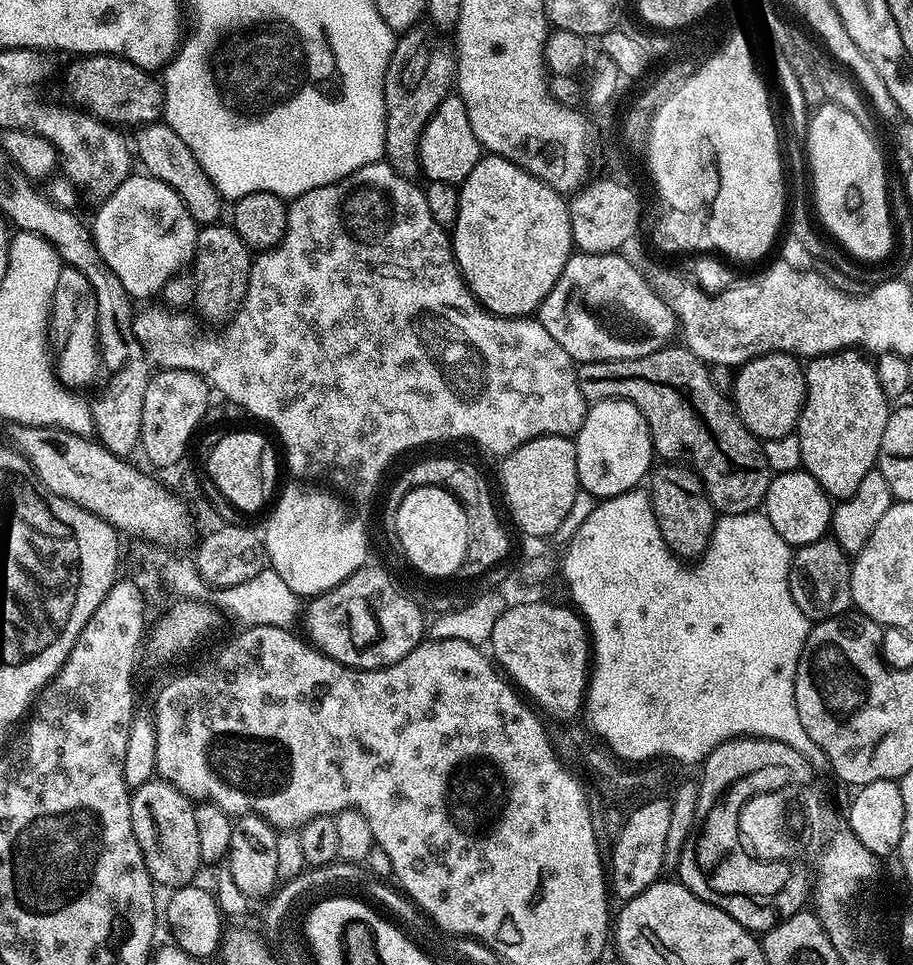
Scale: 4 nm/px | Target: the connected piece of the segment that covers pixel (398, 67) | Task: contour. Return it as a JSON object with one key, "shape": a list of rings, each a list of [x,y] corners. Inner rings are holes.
{"shape":[[[409,30],[397,39],[396,48],[386,70],[384,79],[384,154],[383,159],[400,176],[415,181],[421,175],[420,139],[426,122],[438,110],[438,106],[447,98],[454,88],[454,60],[440,48],[432,48],[432,44],[420,33],[420,30]]]}

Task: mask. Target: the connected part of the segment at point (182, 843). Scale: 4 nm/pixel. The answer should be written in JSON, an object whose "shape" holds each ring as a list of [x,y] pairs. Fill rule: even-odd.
{"shape":[[[153,778],[145,782],[141,788],[131,793],[132,797],[132,837],[142,850],[143,860],[146,862],[148,873],[153,883],[164,886],[167,890],[175,890],[191,885],[197,878],[196,871],[202,868],[202,861],[198,854],[198,822],[194,822],[196,809],[193,801],[183,796],[173,784],[165,780]]]}

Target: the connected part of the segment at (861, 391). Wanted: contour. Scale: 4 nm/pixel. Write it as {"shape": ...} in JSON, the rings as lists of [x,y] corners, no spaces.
{"shape":[[[856,350],[830,352],[826,356],[809,359],[804,373],[808,393],[798,425],[801,465],[803,471],[809,472],[818,482],[818,486],[822,486],[824,493],[836,502],[850,498],[850,494],[858,490],[862,478],[866,478],[869,470],[877,467],[882,446],[882,430],[886,430],[890,411],[890,401],[884,395],[882,386],[878,386],[875,363],[871,359],[863,358],[868,359]]]}

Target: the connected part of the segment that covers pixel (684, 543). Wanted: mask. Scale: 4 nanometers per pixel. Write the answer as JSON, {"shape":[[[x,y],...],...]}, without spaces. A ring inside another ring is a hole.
{"shape":[[[660,464],[653,469],[649,482],[651,510],[663,541],[680,559],[692,560],[699,557],[708,544],[708,537],[716,521],[715,508],[709,502],[699,476],[682,464]]]}

